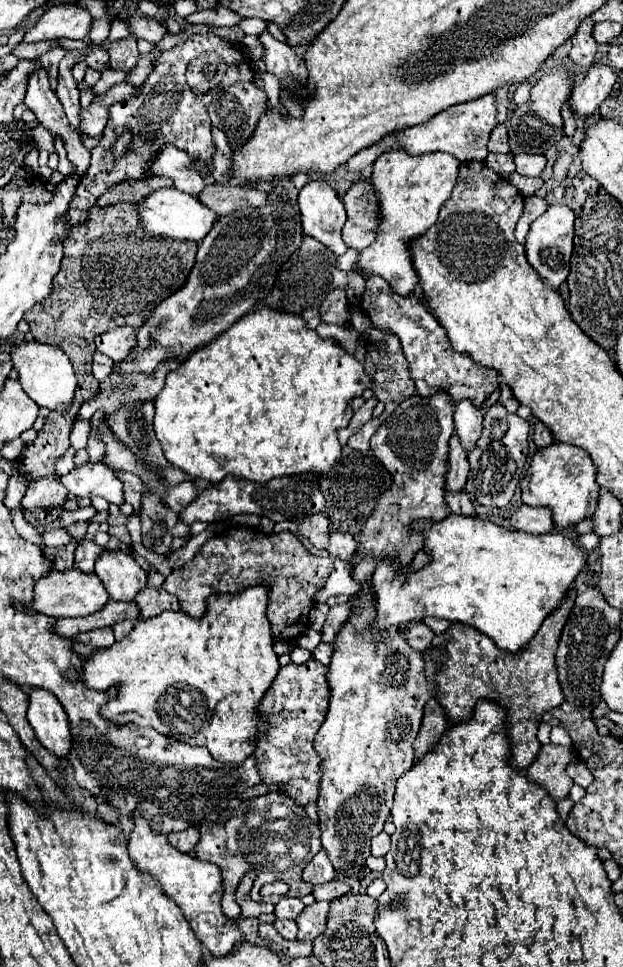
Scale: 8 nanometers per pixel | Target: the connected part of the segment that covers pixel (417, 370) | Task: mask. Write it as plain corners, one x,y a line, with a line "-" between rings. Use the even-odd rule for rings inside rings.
374,276
366,280
362,308
370,316
374,328
390,332
400,340
402,352
410,366
410,376
416,384
416,392
422,398
430,398
432,394
446,392
454,404
468,398
474,406
480,408
488,400
488,396
498,388
498,372
474,364
466,354
454,352
448,342
446,330
426,310
422,302
418,304
418,298
414,294
394,296
394,292
390,292
390,286
382,278

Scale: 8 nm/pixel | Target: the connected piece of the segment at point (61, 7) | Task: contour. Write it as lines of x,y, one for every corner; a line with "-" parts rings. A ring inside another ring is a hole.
56,4
48,8
24,36
24,42
35,43
40,40
58,38
84,38
90,32
92,16
74,4

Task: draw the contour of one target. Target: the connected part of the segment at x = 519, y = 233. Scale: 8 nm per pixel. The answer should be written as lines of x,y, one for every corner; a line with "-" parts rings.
528,196
528,198
524,198
524,212
522,212
522,216
520,216
518,224
516,224
516,230
514,230
516,240
518,240
520,244
524,244
524,238
526,238
526,232
528,232
530,224
532,224
538,216
542,216
542,214
546,212
546,208
548,208
548,204
546,204
544,198
538,198
538,196

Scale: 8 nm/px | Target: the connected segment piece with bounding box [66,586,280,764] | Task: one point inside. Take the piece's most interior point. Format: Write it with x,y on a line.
201,681

